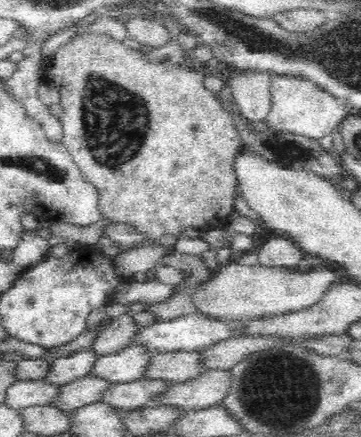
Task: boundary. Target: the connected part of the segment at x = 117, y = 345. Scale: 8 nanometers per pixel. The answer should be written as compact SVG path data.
M129 311L108 321L106 329L98 335L90 348L102 356L115 354L132 345L133 339L141 329L142 326L136 322Z

